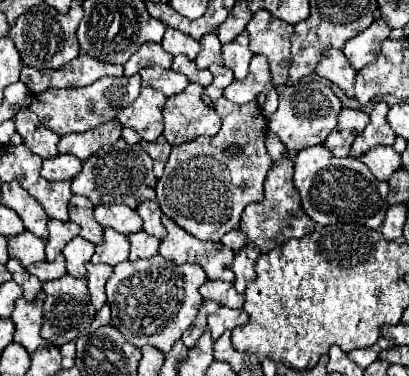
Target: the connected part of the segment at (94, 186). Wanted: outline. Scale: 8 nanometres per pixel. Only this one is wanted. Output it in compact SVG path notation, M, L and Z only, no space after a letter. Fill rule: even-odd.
M118 139L114 145L98 149L98 153L84 161L82 171L72 181L72 193L88 197L94 207L108 203L124 203L136 209L140 203L156 199L154 187L156 177L152 173L152 159L140 145L128 145L124 139Z

